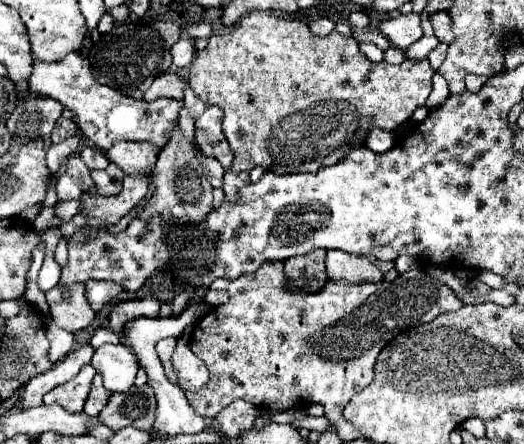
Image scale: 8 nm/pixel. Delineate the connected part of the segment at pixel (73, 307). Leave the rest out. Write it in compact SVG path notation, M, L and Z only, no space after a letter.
M75 283L68 287L69 299L62 298L65 287L56 285L45 293L46 301L50 307L51 319L57 323L57 327L67 329L71 333L77 333L93 323L97 313L89 307L85 299L85 285Z

